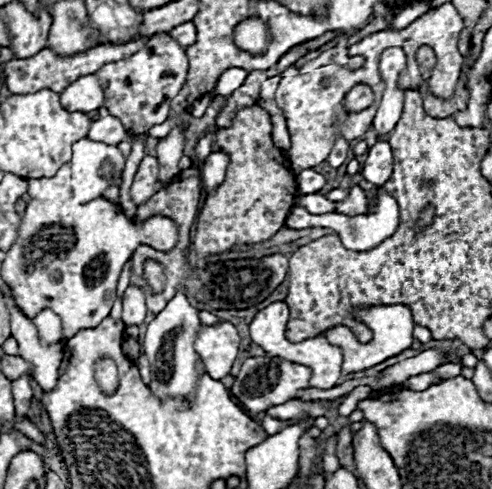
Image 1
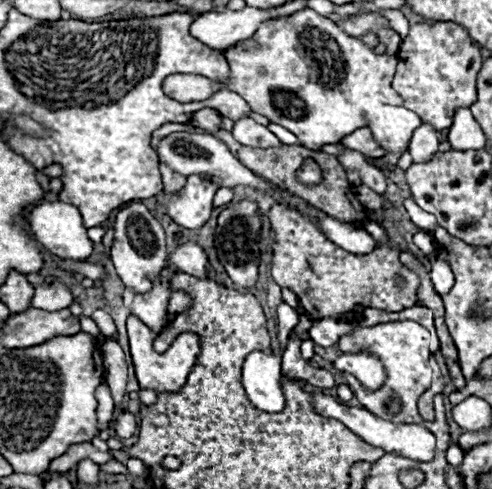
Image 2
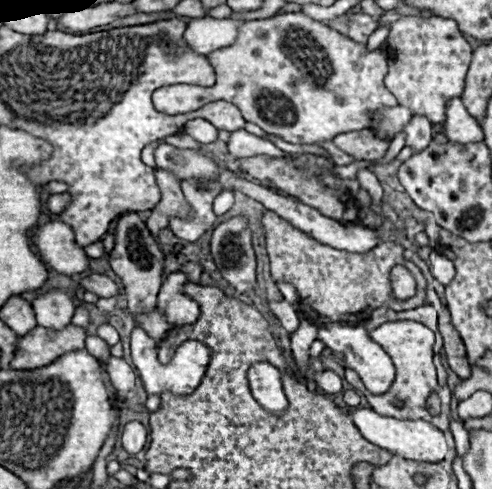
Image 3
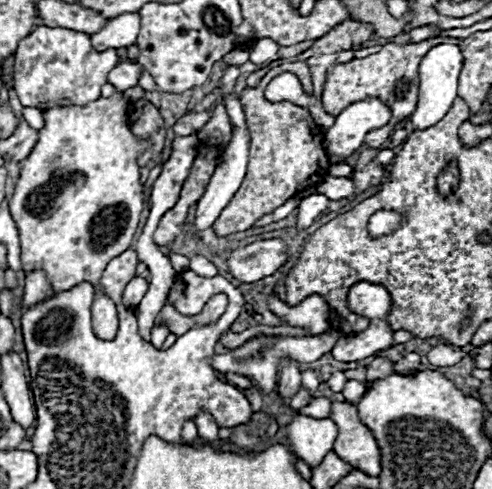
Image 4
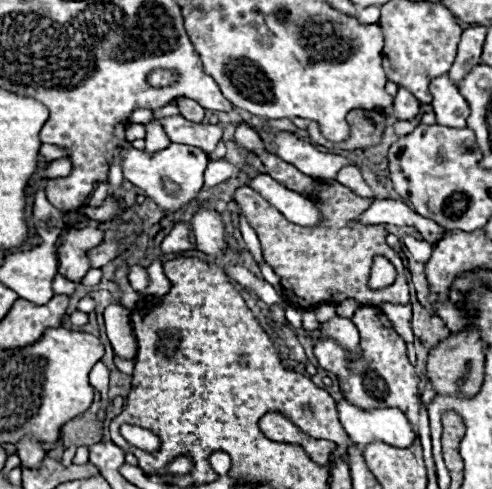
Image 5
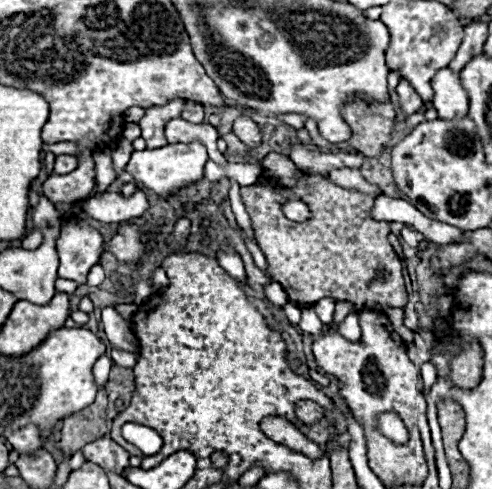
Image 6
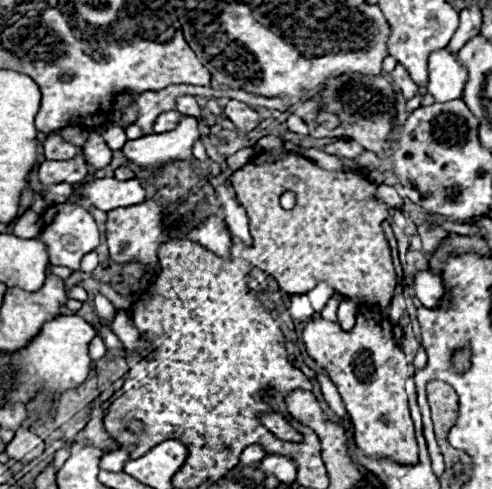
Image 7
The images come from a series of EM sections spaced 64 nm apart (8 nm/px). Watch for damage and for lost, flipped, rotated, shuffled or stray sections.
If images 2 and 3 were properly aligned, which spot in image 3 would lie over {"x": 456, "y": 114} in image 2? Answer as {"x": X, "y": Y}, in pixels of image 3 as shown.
{"x": 448, "y": 111}

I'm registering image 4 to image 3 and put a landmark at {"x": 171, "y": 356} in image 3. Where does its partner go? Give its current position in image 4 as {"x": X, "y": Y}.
{"x": 361, "y": 318}

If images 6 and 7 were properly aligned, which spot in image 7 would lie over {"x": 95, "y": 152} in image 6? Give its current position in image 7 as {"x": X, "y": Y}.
{"x": 88, "y": 140}

